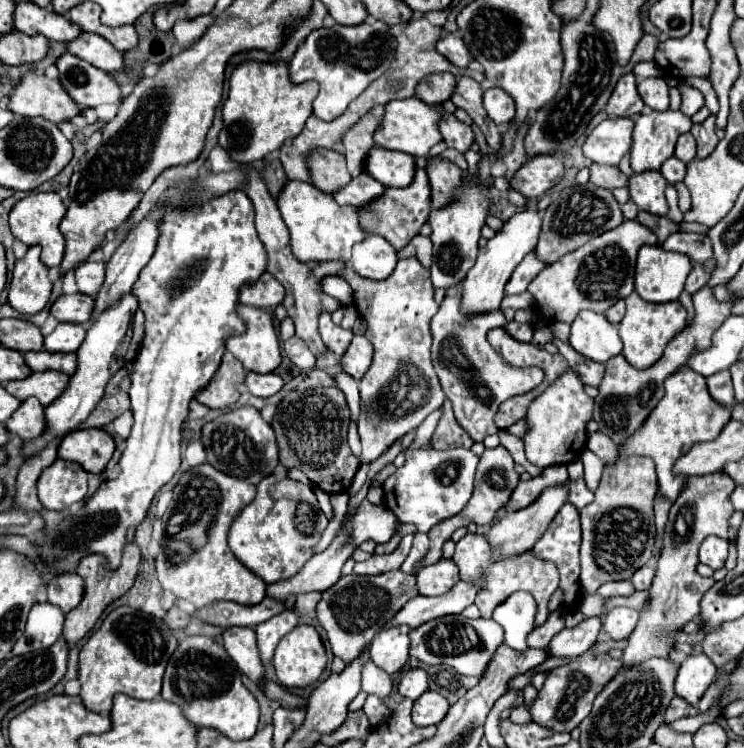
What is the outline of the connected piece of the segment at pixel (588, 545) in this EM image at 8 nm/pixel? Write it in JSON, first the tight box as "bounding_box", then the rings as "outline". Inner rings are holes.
{"bounding_box":[581,457,657,595],"outline":[[[629,457],[603,471],[593,503],[581,509],[581,589],[591,595],[605,581],[629,579],[653,557],[655,521],[653,499],[657,493],[655,463],[651,457]]]}

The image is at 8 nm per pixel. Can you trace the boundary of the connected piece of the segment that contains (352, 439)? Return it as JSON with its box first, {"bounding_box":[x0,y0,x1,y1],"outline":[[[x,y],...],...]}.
{"bounding_box":[347,420,362,461],"outline":[[[350,420],[347,441],[349,443],[349,446],[351,447],[353,454],[360,461],[362,446],[361,446],[359,435],[358,435],[358,431],[357,431],[357,425],[353,420]]]}

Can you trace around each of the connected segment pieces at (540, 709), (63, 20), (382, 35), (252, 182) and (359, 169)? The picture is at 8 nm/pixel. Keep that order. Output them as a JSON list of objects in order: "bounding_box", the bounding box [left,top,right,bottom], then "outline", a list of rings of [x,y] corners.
[{"bounding_box":[531,645,623,731],"outline":[[[595,645],[571,659],[567,665],[553,669],[551,673],[547,673],[547,679],[543,683],[543,689],[539,691],[535,703],[531,705],[531,717],[535,723],[549,727],[553,731],[571,731],[575,729],[583,717],[587,717],[587,713],[591,711],[593,699],[599,695],[599,689],[603,689],[603,685],[609,681],[609,677],[613,677],[617,673],[617,669],[623,665],[621,659],[611,659],[609,655],[601,655],[595,653]]]},{"bounding_box":[13,1,81,43],"outline":[[[25,1],[15,3],[13,21],[15,21],[15,29],[19,29],[27,35],[41,33],[47,39],[61,41],[61,43],[67,43],[81,33],[81,29],[71,25],[65,15],[53,13],[49,9],[43,9],[39,5],[25,3]]]},{"bounding_box":[289,17,397,121],"outline":[[[367,17],[359,25],[339,25],[335,23],[331,29],[315,29],[295,51],[289,73],[295,83],[303,83],[307,79],[315,79],[319,83],[319,95],[313,103],[313,113],[323,121],[331,121],[339,117],[347,105],[361,95],[361,91],[381,77],[395,59],[397,41],[389,33],[387,23],[377,21],[375,17]]]},{"bounding_box":[245,165,345,355],"outline":[[[247,165],[245,171],[245,177],[247,177],[247,185],[245,185],[245,193],[247,197],[251,199],[253,207],[255,207],[255,227],[257,227],[257,233],[259,233],[259,239],[263,241],[263,245],[267,247],[267,253],[269,253],[269,267],[267,271],[283,283],[285,287],[285,299],[283,299],[283,307],[287,309],[287,315],[293,319],[295,323],[295,335],[301,337],[309,349],[313,351],[313,355],[321,355],[325,353],[325,345],[319,337],[319,331],[317,331],[317,315],[321,311],[337,311],[337,309],[345,309],[345,305],[341,305],[341,301],[337,301],[335,297],[329,297],[325,295],[325,291],[321,289],[321,279],[327,277],[327,275],[339,275],[339,271],[345,269],[345,263],[343,261],[325,261],[325,263],[319,263],[319,261],[309,261],[309,263],[301,263],[293,257],[291,253],[291,247],[289,247],[289,231],[281,219],[281,213],[277,209],[277,203],[275,199],[271,197],[271,193],[267,191],[267,185],[263,181],[263,177],[259,177],[261,173],[257,169],[253,169],[251,165]]]},{"bounding_box":[343,105,383,177],"outline":[[[375,105],[343,137],[343,153],[347,159],[347,169],[353,177],[363,173],[363,161],[367,151],[375,145],[373,131],[377,129],[381,117],[383,117],[383,105]]]}]

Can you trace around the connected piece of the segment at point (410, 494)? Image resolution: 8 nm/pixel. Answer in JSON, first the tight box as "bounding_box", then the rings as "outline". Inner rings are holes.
{"bounding_box":[383,449,479,533],"outline":[[[407,449],[405,465],[383,483],[383,503],[401,523],[413,523],[417,525],[417,531],[427,533],[435,523],[453,517],[467,505],[473,493],[477,463],[479,457],[469,449]]]}

